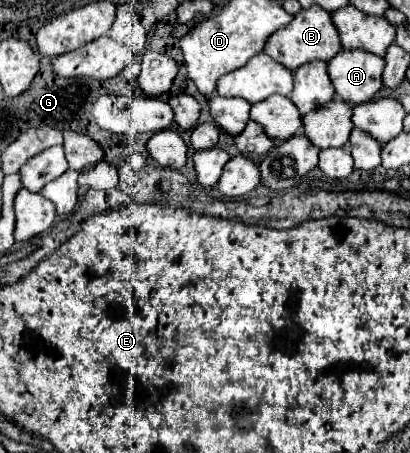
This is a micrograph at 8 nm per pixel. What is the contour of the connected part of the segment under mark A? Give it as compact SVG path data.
M340 50L328 62L328 74L336 88L336 98L366 104L382 90L384 58L362 50Z

